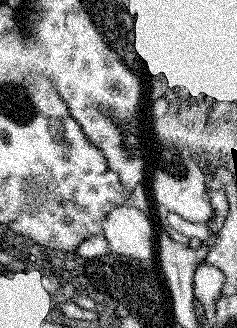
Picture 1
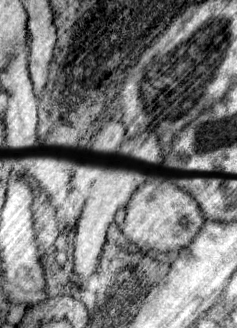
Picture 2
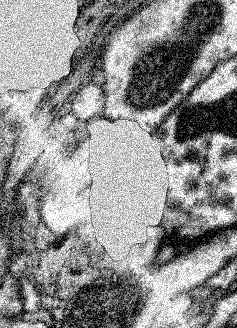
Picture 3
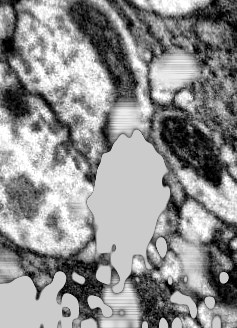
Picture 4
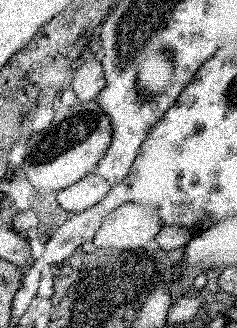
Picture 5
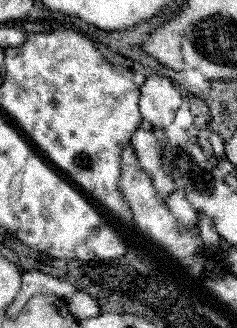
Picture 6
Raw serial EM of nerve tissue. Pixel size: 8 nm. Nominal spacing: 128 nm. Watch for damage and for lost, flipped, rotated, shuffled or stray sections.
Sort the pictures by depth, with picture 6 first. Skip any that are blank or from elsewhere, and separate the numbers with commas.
6, 4, 1, 5, 3, 2

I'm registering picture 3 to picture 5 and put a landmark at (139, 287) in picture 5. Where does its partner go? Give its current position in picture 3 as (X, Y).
(134, 317)

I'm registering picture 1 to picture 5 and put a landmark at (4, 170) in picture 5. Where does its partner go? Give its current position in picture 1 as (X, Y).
(205, 176)

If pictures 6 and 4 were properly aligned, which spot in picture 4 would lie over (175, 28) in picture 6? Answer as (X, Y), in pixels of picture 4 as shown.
(184, 8)

